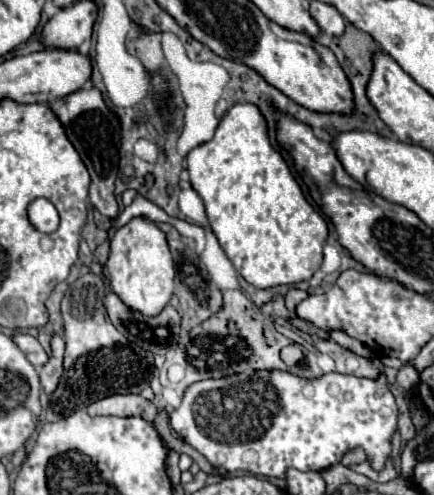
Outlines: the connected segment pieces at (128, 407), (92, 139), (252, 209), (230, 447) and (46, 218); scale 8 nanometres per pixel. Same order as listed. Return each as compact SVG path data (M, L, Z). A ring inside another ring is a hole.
M110 395L104 397L88 407L90 415L116 415L116 417L130 417L130 415L140 415L146 417L148 421L154 421L156 417L156 405L142 395Z
M82 89L76 91L68 97L62 97L54 103L50 103L58 119L62 121L66 135L70 137L72 145L78 149L84 165L90 171L92 183L90 183L90 203L106 217L116 217L118 215L118 203L114 197L114 181L118 177L118 163L120 163L120 143L122 143L122 133L120 133L120 119L112 107L104 101L104 95L100 89Z
M254 103L230 107L214 137L194 147L186 163L218 243L250 285L258 289L294 285L308 281L320 269L328 225L306 201L288 163L272 147L268 123Z
M286 371L240 373L224 379L198 381L186 391L182 405L170 413L170 425L188 445L198 449L210 465L224 467L228 471L250 471L266 477L284 477L288 467L300 471L324 471L338 465L344 451L356 445L362 445L366 455L372 459L374 469L382 469L390 453L390 439L396 431L398 415L394 395L386 383L384 373L376 379L326 373L320 379L306 381Z
M46 199L32 201L30 209L28 209L28 217L30 217L32 225L42 233L52 233L54 229L58 229L58 221L60 221L58 211Z

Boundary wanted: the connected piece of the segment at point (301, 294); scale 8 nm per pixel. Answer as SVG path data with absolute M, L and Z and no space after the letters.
M292 287L292 289L286 293L286 307L288 307L290 311L294 311L294 305L298 305L298 301L302 301L302 299L306 299L306 297L308 297L306 291Z

